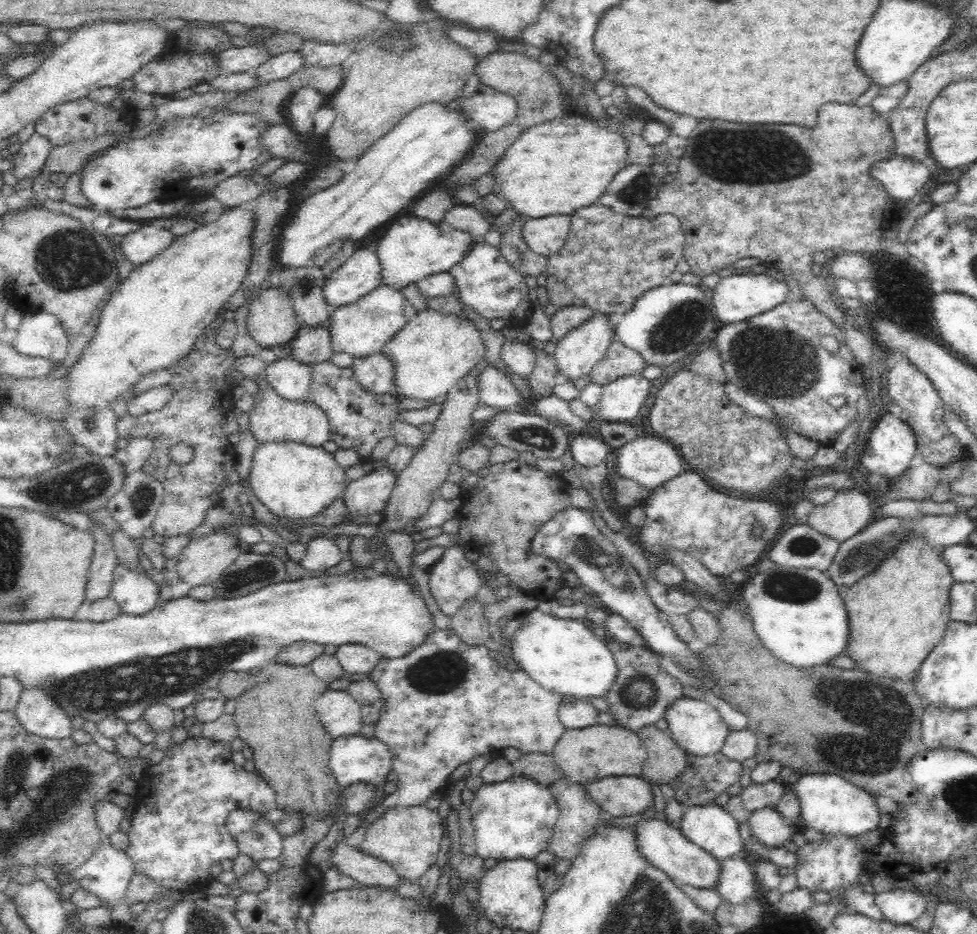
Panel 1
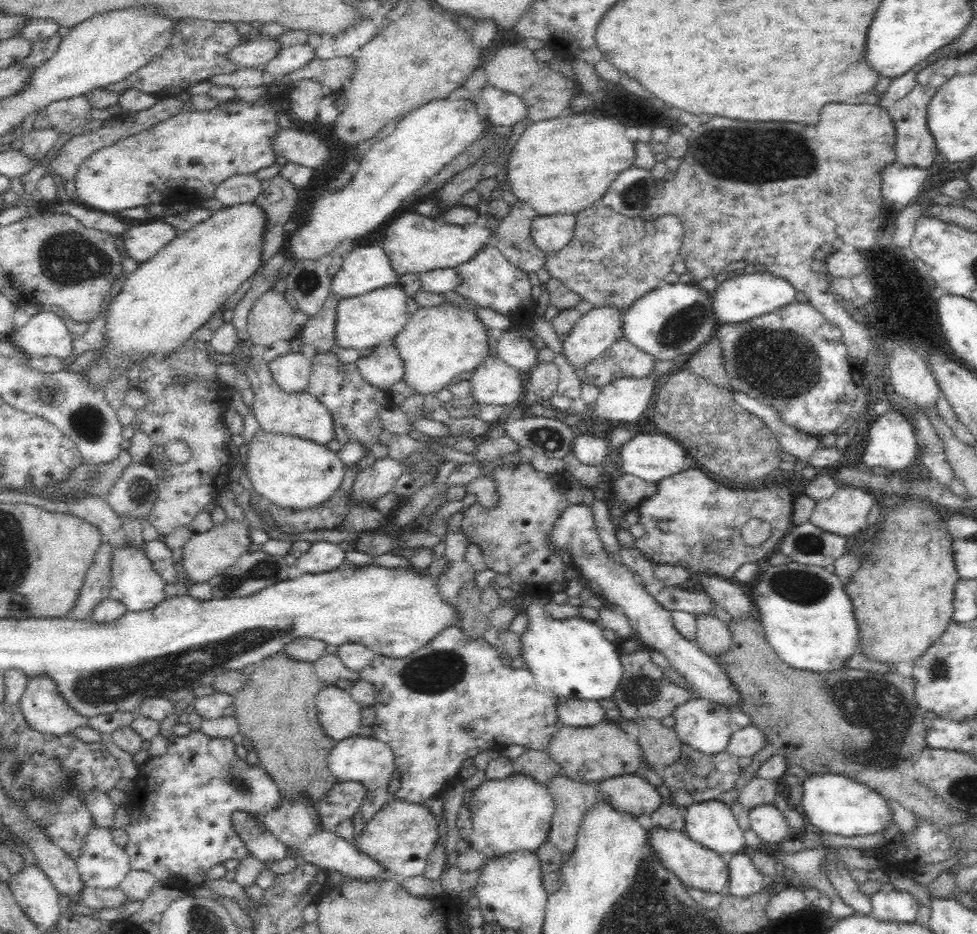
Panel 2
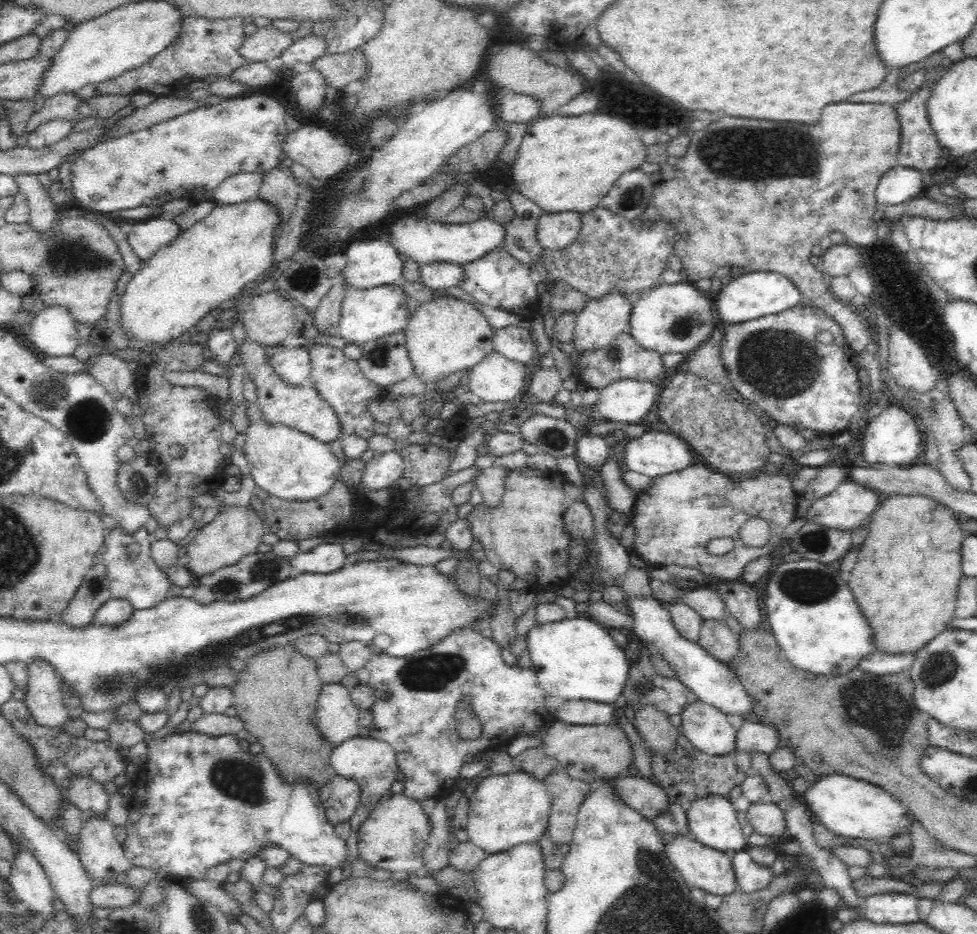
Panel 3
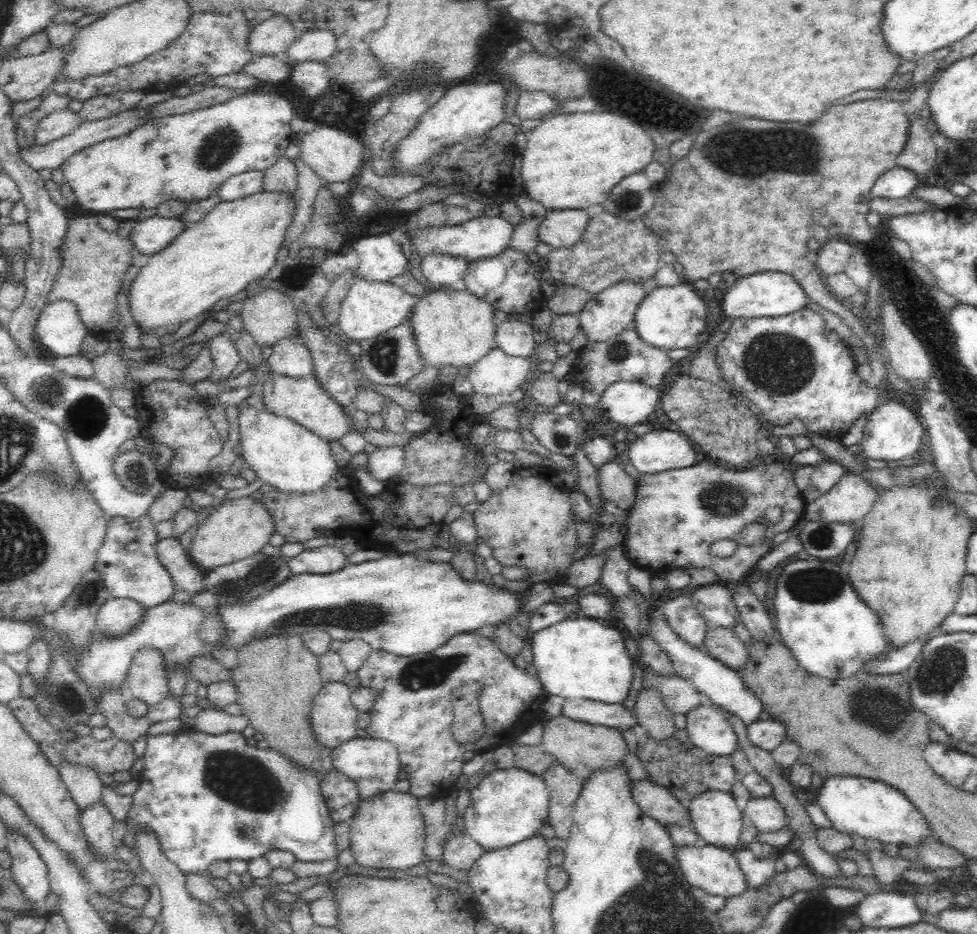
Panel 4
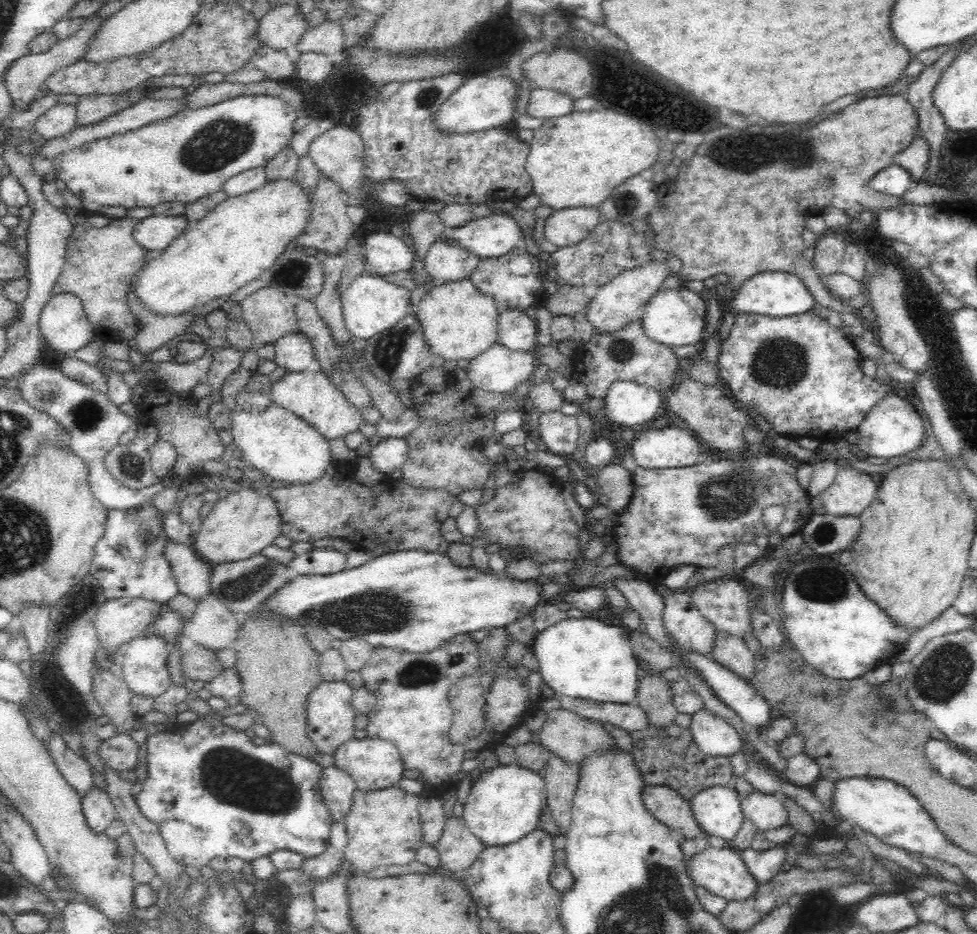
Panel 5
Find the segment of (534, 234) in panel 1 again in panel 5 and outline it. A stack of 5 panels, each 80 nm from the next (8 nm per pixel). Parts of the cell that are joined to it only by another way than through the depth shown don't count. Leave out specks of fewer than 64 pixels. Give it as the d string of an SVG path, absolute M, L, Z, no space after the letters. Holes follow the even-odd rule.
M596 207L563 208L544 220L544 237L556 247L575 246L593 232L598 224Z

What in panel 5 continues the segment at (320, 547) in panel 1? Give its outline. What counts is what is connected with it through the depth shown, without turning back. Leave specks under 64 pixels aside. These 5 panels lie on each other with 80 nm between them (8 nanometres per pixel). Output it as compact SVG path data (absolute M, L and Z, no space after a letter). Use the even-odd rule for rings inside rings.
M318 547L295 555L287 565L300 575L334 574L346 569L346 555L330 547Z

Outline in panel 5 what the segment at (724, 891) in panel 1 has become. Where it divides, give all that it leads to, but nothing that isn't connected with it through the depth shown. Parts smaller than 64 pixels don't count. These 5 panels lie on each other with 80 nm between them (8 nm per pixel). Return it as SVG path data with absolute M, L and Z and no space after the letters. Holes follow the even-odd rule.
M774 845L770 850L756 852L748 847L740 853L743 862L746 863L748 872L756 879L756 883L768 882L776 873L780 872L780 866L785 861L788 845Z

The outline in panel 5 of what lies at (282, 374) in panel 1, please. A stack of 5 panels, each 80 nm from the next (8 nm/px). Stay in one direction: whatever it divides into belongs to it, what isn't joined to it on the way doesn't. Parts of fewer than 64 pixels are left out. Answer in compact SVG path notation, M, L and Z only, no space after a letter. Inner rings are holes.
M292 333L279 338L274 344L272 361L286 370L286 373L319 372L320 363L316 361L312 343L305 334Z

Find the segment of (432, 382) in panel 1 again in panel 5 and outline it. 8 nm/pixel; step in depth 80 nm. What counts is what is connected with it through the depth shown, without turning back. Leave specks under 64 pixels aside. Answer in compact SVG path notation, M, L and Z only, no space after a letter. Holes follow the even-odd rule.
M470 279L448 281L428 291L414 309L430 353L446 361L475 359L497 340L499 312L494 297L478 291Z

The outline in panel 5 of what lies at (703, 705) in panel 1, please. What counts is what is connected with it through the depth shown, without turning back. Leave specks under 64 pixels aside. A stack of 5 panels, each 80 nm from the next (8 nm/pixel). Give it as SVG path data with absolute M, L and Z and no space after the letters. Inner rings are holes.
M706 708L692 715L689 729L698 748L708 756L732 756L742 751L742 741L732 725Z

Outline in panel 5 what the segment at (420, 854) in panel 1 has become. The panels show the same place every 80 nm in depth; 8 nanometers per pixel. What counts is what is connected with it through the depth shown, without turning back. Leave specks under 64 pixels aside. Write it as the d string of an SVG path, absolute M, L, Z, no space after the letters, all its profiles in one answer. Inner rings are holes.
M391 786L364 793L354 791L350 812L345 818L348 842L343 859L354 866L356 873L379 866L404 866L416 860L423 842L419 815L419 794Z

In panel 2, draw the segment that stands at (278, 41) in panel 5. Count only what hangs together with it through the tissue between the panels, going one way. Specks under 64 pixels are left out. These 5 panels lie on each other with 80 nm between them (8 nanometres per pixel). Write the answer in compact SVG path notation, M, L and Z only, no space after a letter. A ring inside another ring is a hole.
M260 35L243 40L238 46L227 52L230 63L236 65L236 69L257 68L260 69L272 60L280 50L280 43L276 39L266 39Z

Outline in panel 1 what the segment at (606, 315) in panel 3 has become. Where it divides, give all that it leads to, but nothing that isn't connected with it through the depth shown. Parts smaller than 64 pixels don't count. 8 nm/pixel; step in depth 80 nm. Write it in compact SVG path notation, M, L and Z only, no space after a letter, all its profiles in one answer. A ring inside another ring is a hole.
M596 313L590 320L572 329L565 337L557 341L557 347L553 353L556 363L557 381L572 381L583 376L589 376L595 364L600 362L604 353L608 350L610 342L615 339L614 327L608 323L606 314Z

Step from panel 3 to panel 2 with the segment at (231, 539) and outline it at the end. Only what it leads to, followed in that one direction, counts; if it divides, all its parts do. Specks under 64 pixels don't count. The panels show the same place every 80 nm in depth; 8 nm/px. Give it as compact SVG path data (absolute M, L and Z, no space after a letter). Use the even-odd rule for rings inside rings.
M228 519L224 524L216 524L204 533L194 532L190 540L183 546L181 564L186 582L190 584L209 583L212 578L219 576L232 566L236 559L248 550L252 544L248 537L248 524L245 521Z

